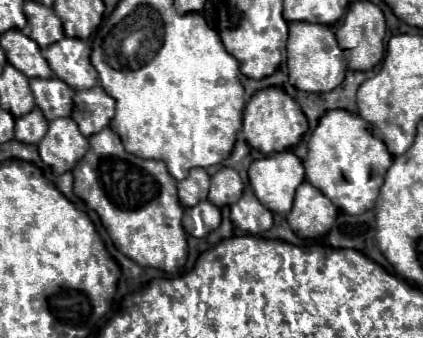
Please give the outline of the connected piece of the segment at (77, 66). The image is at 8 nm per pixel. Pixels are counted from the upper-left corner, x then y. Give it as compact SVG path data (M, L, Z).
M62 38L42 50L56 78L68 82L74 90L86 90L98 84L98 74L90 64L90 46L80 38Z

